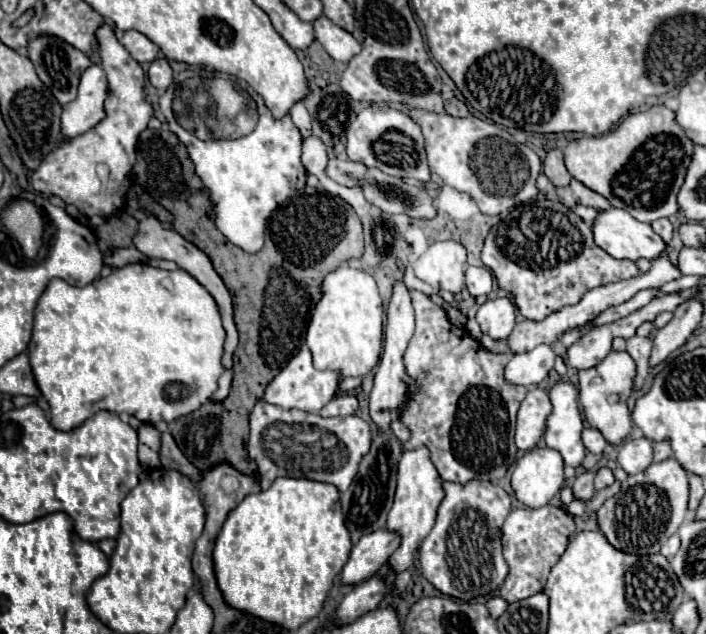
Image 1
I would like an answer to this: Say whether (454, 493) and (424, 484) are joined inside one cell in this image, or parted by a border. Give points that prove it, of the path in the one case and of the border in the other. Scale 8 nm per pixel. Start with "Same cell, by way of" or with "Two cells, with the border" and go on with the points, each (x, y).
Two cells, with the border (418, 566), (419, 548), (423, 540), (431, 533), (437, 517), (439, 504), (441, 504), (441, 500), (444, 498), (442, 481)

